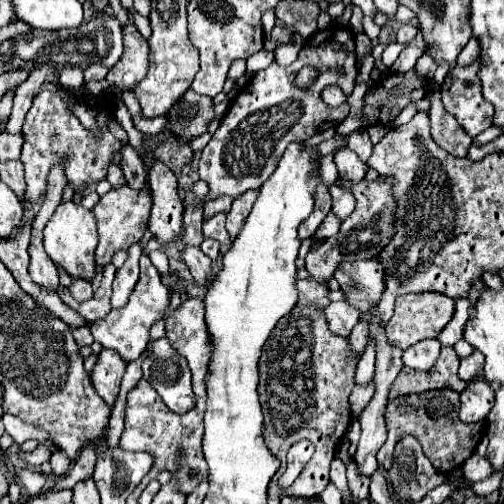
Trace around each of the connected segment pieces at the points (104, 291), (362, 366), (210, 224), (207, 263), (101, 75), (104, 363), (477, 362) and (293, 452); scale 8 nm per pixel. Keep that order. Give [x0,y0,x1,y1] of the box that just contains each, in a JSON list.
[[79,263,115,323],[355,335,375,385],[203,213,231,247],[181,245,211,285],[85,65,107,83],[91,349,125,407],[458,351,484,382],[279,441,313,487]]

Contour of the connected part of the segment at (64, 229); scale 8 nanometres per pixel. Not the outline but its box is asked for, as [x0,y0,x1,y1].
[43,201,97,281]

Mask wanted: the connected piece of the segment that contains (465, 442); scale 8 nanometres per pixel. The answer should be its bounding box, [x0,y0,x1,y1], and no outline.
[377,389,485,471]

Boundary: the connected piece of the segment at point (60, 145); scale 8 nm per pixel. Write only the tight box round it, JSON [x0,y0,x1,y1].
[21,89,121,201]

